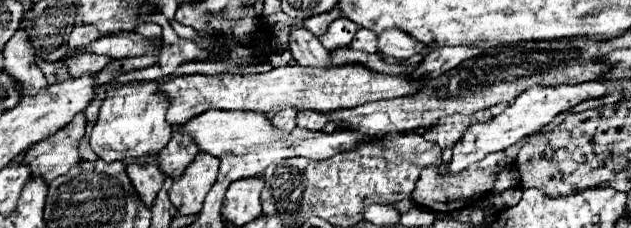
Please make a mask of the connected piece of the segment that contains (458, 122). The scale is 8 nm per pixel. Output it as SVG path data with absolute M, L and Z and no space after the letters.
M480 113L452 115L452 117L446 117L444 121L438 121L438 129L424 133L424 137L434 143L440 143L444 153L450 153L454 143L464 135L464 129L472 123L478 123L478 121L480 121Z

